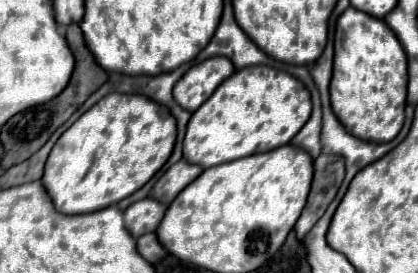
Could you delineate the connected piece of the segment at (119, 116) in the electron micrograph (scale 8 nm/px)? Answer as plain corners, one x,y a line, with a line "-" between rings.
109,93
87,113
83,113
55,143
43,173
43,187
59,213
79,215
105,209
141,189
169,159
175,145
175,117
163,105
141,95

